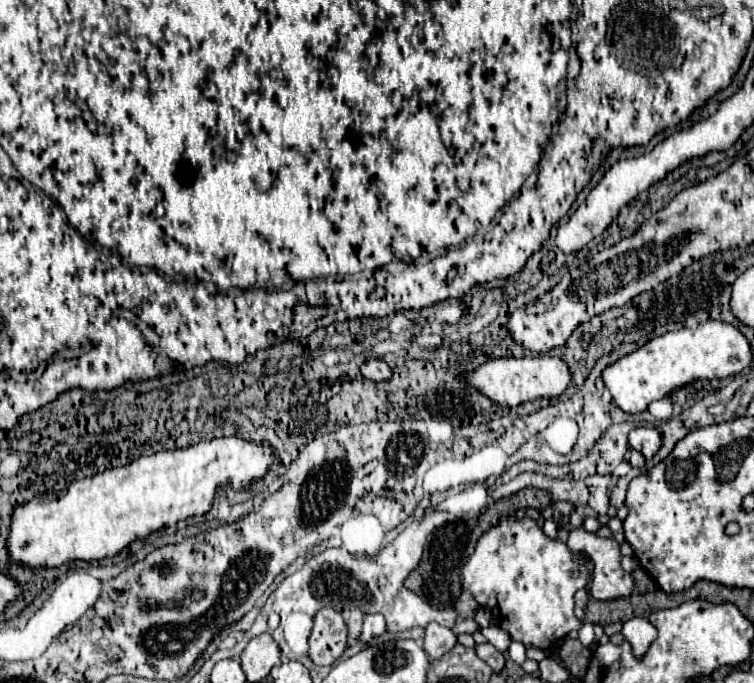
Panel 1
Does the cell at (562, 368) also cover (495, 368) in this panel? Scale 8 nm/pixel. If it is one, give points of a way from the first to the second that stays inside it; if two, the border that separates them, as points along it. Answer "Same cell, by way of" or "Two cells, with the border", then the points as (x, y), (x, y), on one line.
Same cell, by way of (528, 367)

